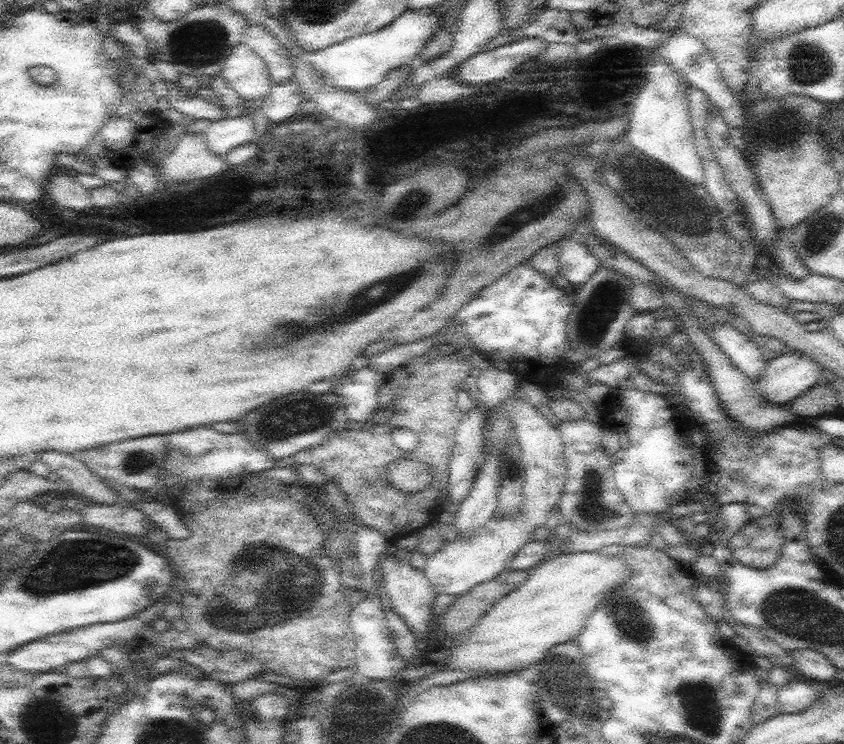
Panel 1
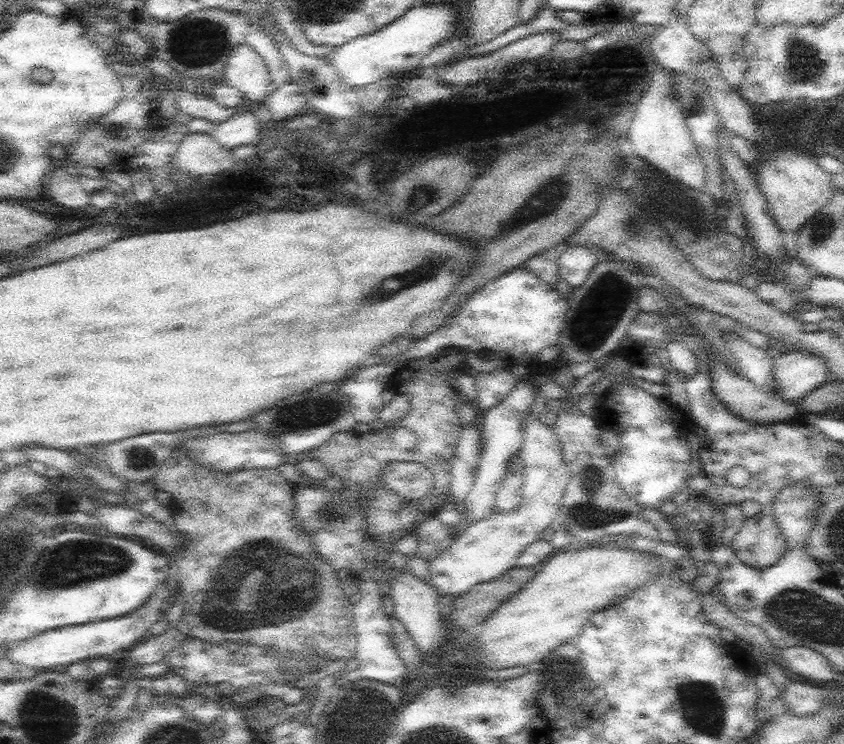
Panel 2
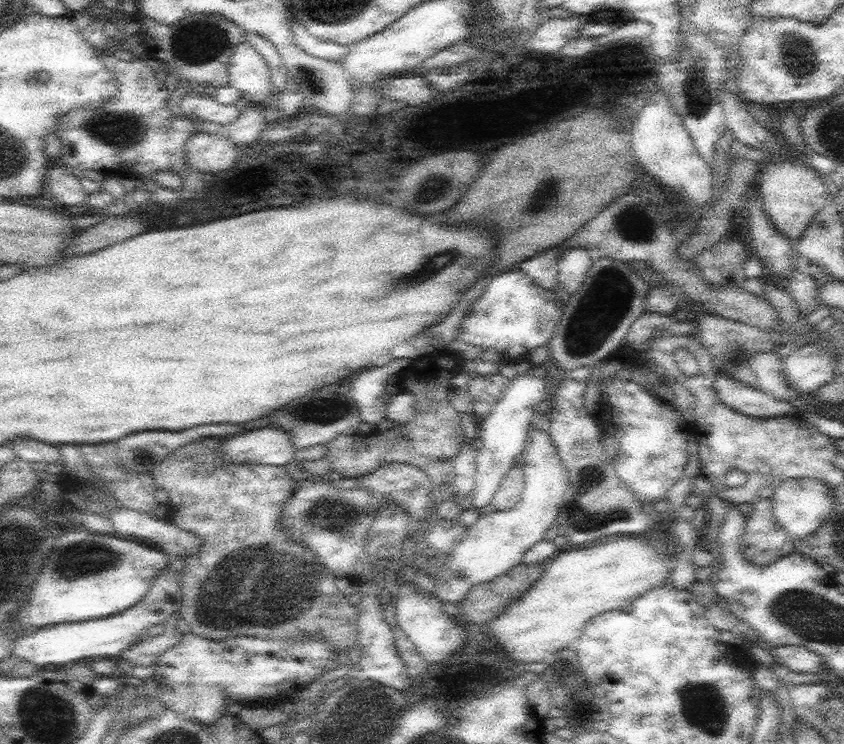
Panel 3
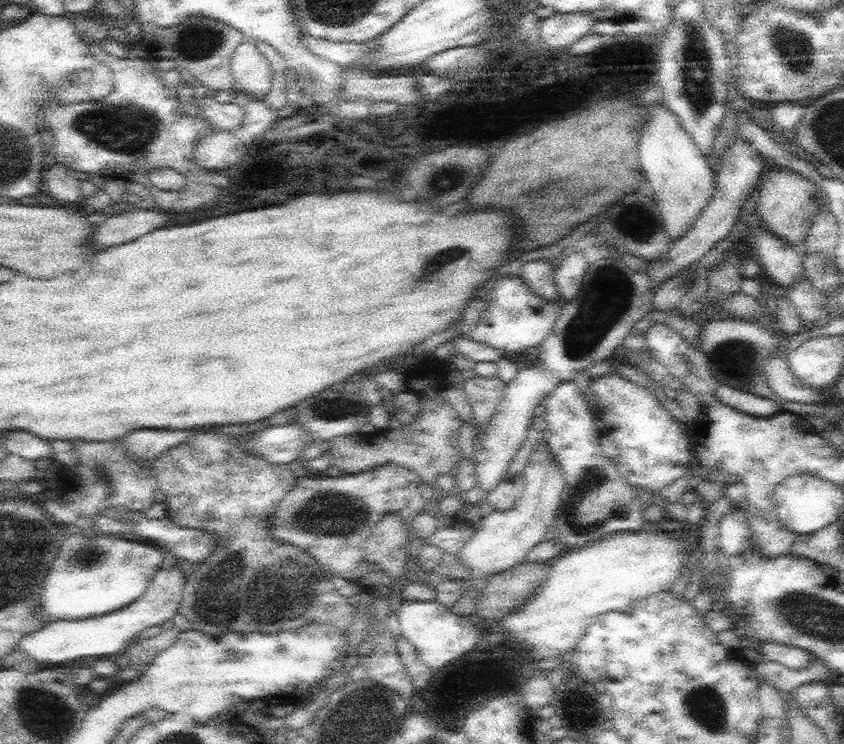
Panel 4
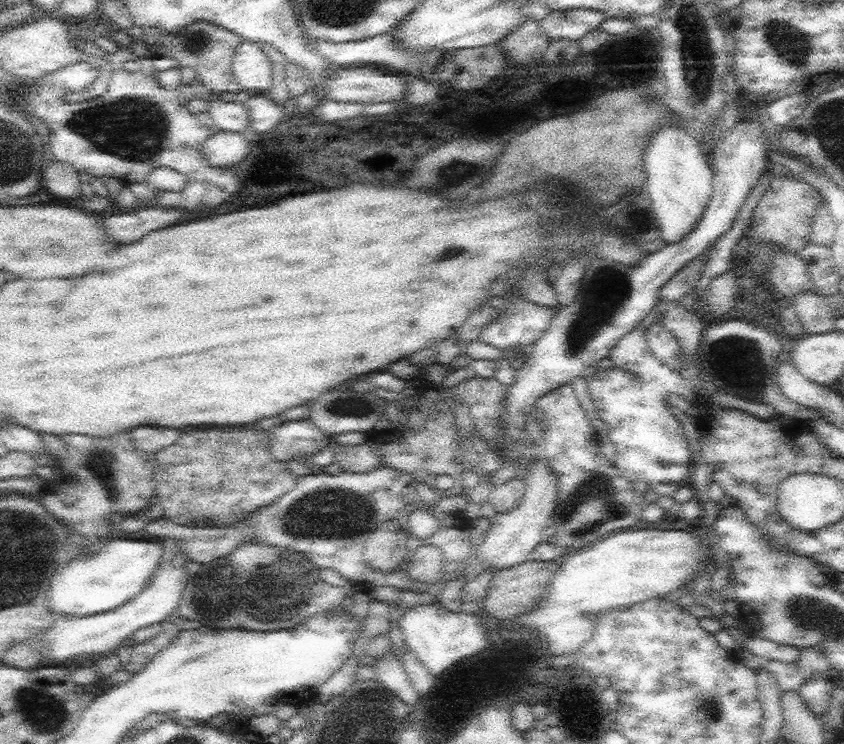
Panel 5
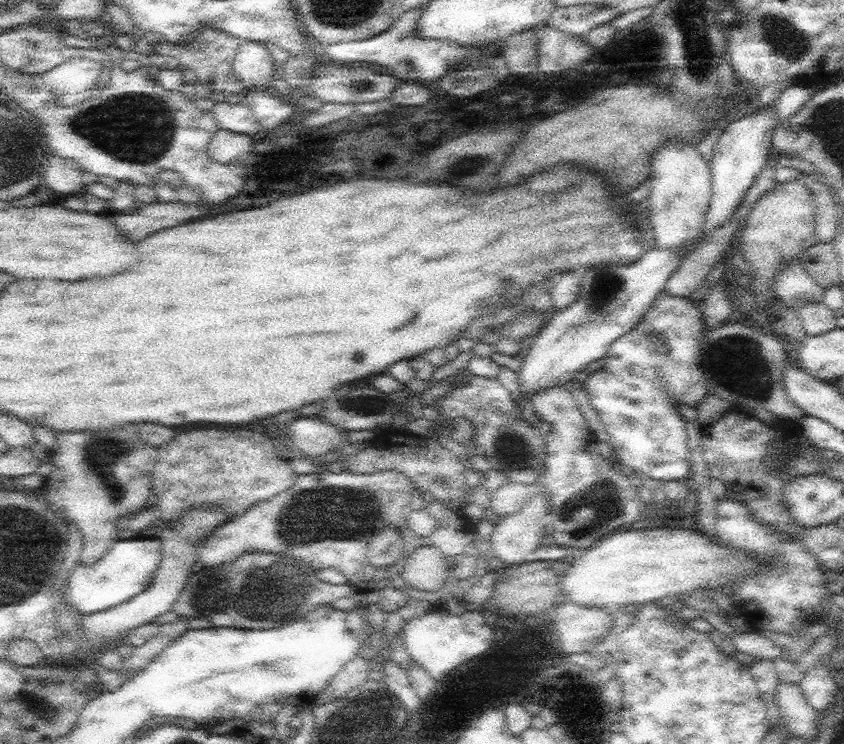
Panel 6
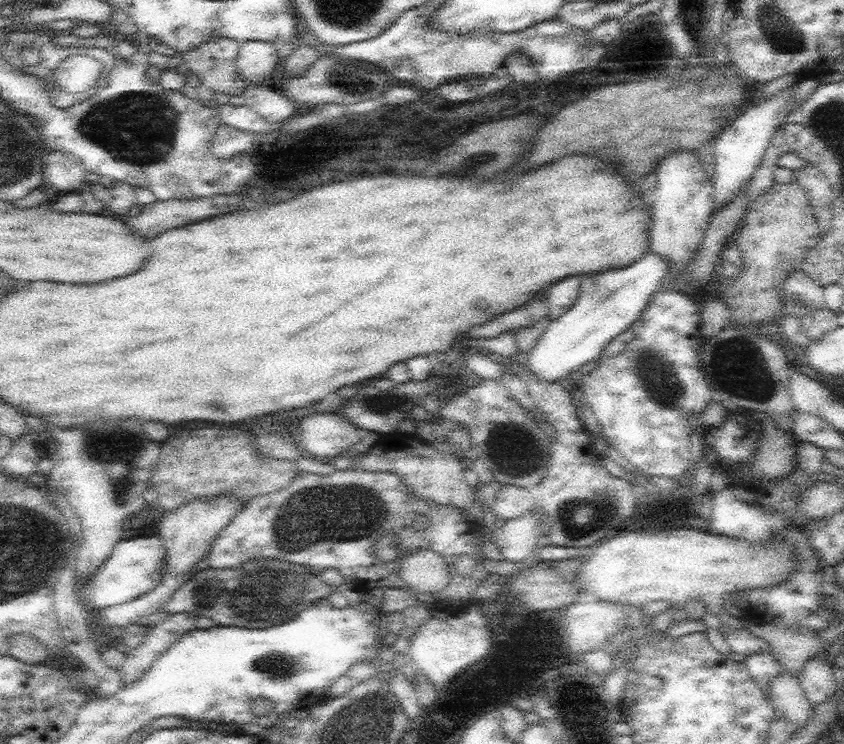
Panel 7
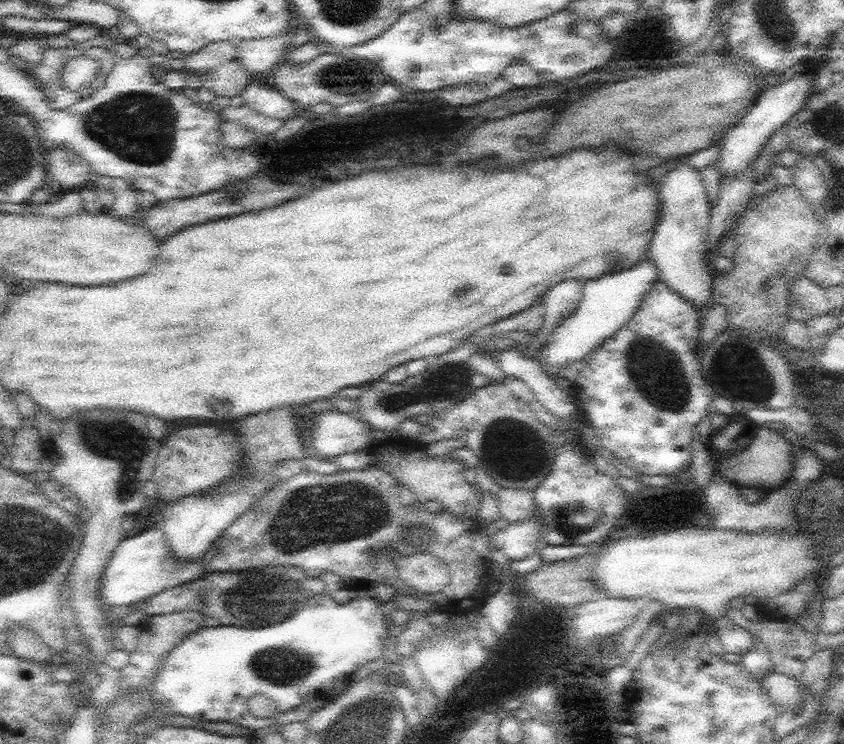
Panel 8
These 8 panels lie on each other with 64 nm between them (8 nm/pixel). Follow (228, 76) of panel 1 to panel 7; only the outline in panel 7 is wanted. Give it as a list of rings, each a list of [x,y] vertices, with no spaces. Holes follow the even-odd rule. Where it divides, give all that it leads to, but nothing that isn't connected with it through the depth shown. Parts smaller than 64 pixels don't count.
[[[245,42],[239,48],[235,66],[247,86],[259,86],[275,80],[277,60],[273,42]]]

